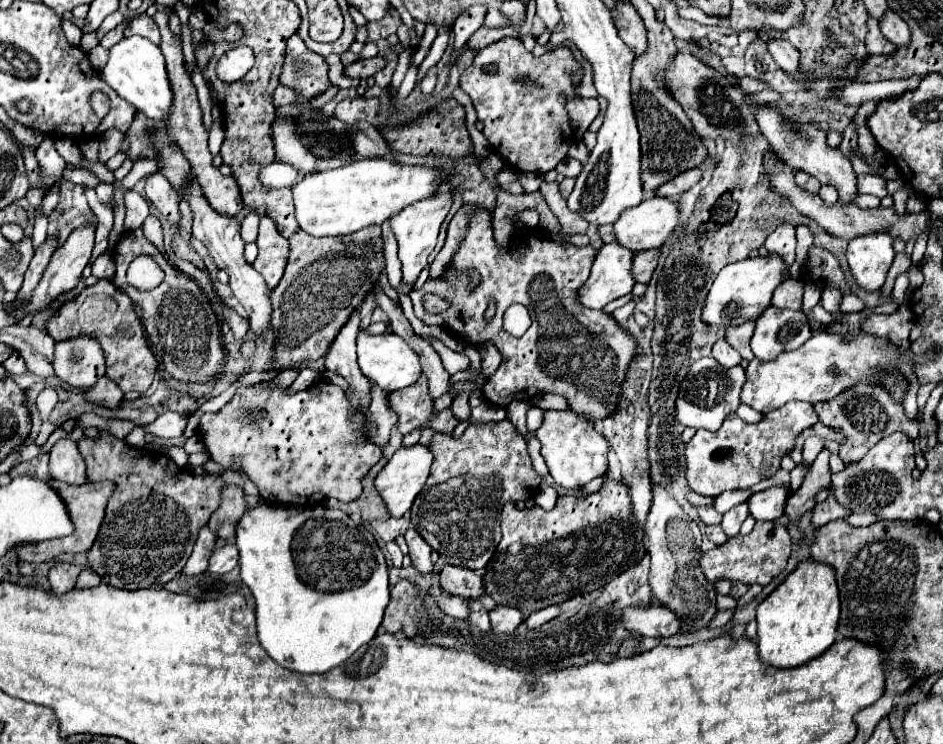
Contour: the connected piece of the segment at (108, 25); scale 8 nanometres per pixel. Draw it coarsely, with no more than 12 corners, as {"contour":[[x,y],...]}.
{"contour":[[120,11],[110,13],[100,29],[98,37],[102,37],[106,31],[116,27],[124,19]]}

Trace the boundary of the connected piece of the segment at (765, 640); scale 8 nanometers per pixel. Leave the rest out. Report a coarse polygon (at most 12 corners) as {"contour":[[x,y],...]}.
{"contour":[[800,561],[758,605],[758,651],[798,667],[836,641],[828,563]]}

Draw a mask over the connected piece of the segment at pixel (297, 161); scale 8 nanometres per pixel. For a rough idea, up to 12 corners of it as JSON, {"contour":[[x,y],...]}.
{"contour":[[276,115],[272,141],[276,159],[314,173],[322,157],[302,145],[296,119]]}

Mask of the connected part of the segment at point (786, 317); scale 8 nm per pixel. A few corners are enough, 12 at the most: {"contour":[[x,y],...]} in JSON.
{"contour":[[768,307],[752,351],[772,361],[812,337],[804,311]]}

